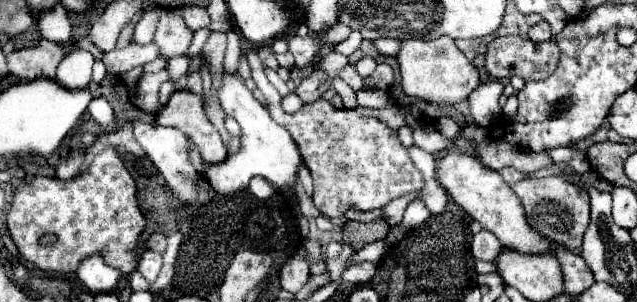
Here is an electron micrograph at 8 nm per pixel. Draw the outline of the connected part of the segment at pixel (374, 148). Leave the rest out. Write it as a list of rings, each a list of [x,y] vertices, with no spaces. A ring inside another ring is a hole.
[[[248,50],[246,58],[250,62],[256,86],[264,92],[268,100],[270,116],[290,132],[302,152],[304,164],[312,172],[316,208],[324,216],[338,218],[348,208],[384,208],[390,200],[420,190],[424,186],[424,178],[410,160],[408,150],[402,146],[396,130],[388,128],[374,116],[364,116],[346,108],[338,110],[324,98],[312,104],[304,104],[294,114],[286,114],[280,108],[280,94],[268,82],[262,60],[258,58],[256,50]]]

